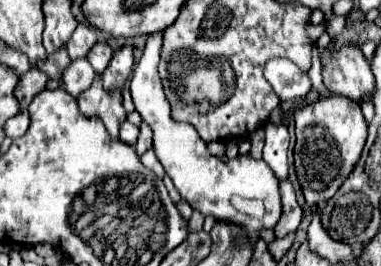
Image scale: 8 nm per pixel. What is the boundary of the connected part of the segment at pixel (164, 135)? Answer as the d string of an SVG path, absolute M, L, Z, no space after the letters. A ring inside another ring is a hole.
M153 33L149 35L143 57L131 77L131 97L141 119L153 129L153 147L157 159L163 165L165 173L175 183L181 197L187 199L193 209L199 209L203 215L211 215L217 221L229 221L233 225L243 227L243 235L237 237L237 243L251 241L255 245L255 241L259 239L259 229L263 227L273 229L279 221L281 215L281 197L277 189L279 179L263 159L253 159L249 153L227 161L209 155L207 145L201 141L201 137L197 137L197 131L191 125L177 123L171 119L169 101L163 95L161 79L157 73L159 51L161 51L161 33ZM239 201L247 201L247 211L236 206L239 204L235 203Z

